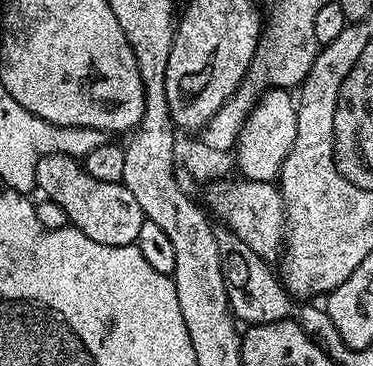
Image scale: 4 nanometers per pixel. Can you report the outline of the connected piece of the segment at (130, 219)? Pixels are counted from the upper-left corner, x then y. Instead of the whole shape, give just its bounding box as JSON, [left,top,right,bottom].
[36,154,146,247]

